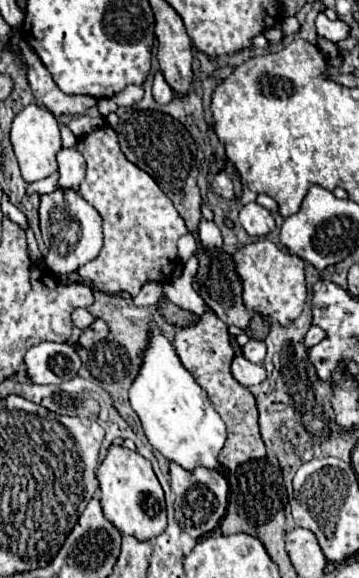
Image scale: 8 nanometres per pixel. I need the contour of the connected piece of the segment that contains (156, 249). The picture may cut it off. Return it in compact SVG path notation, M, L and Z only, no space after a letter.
M104 125L102 129L82 137L78 141L78 149L86 159L86 177L80 185L80 193L100 213L104 221L104 247L100 249L96 259L78 269L78 275L86 283L92 281L92 285L104 293L124 291L132 297L136 297L140 287L148 281L168 281L176 265L176 243L188 231L172 201L162 193L158 183L148 173L144 173L124 157L118 145L118 135L112 127Z

